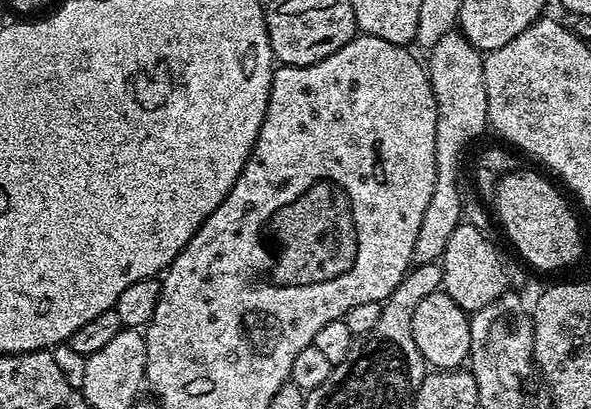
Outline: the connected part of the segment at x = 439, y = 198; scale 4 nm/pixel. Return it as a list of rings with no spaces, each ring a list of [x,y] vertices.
[[[461,31],[446,33],[428,49],[430,86],[436,99],[436,187],[428,199],[428,211],[420,223],[414,248],[414,265],[438,261],[456,227],[463,224],[463,197],[457,186],[457,175],[463,168],[462,152],[488,129],[488,91],[484,91],[483,50],[478,49]]]

